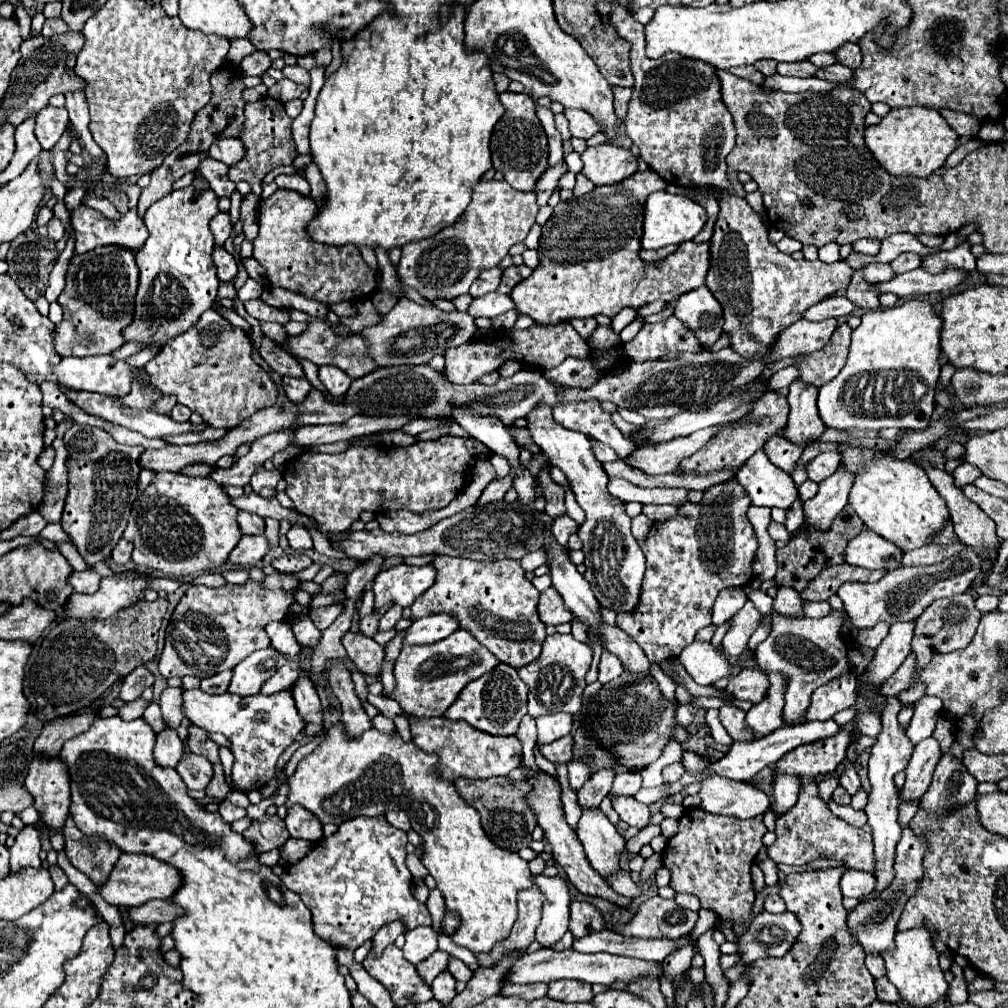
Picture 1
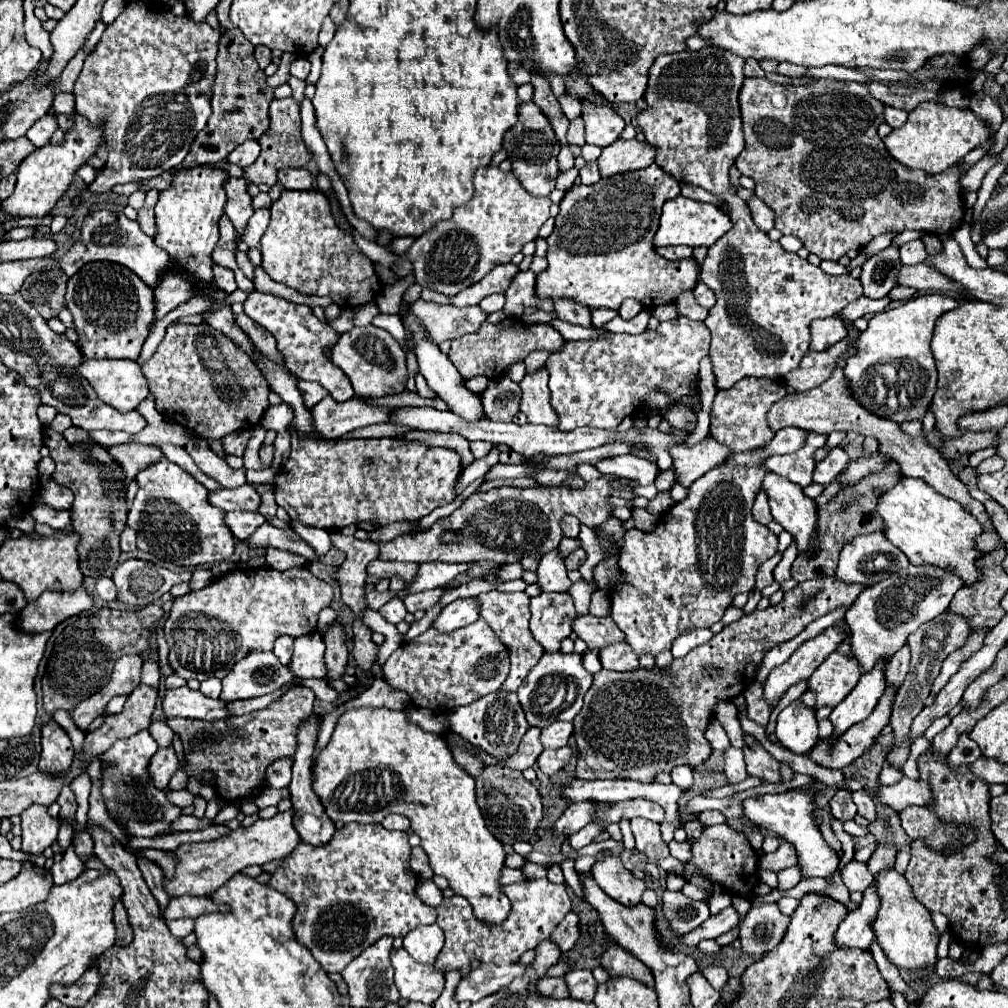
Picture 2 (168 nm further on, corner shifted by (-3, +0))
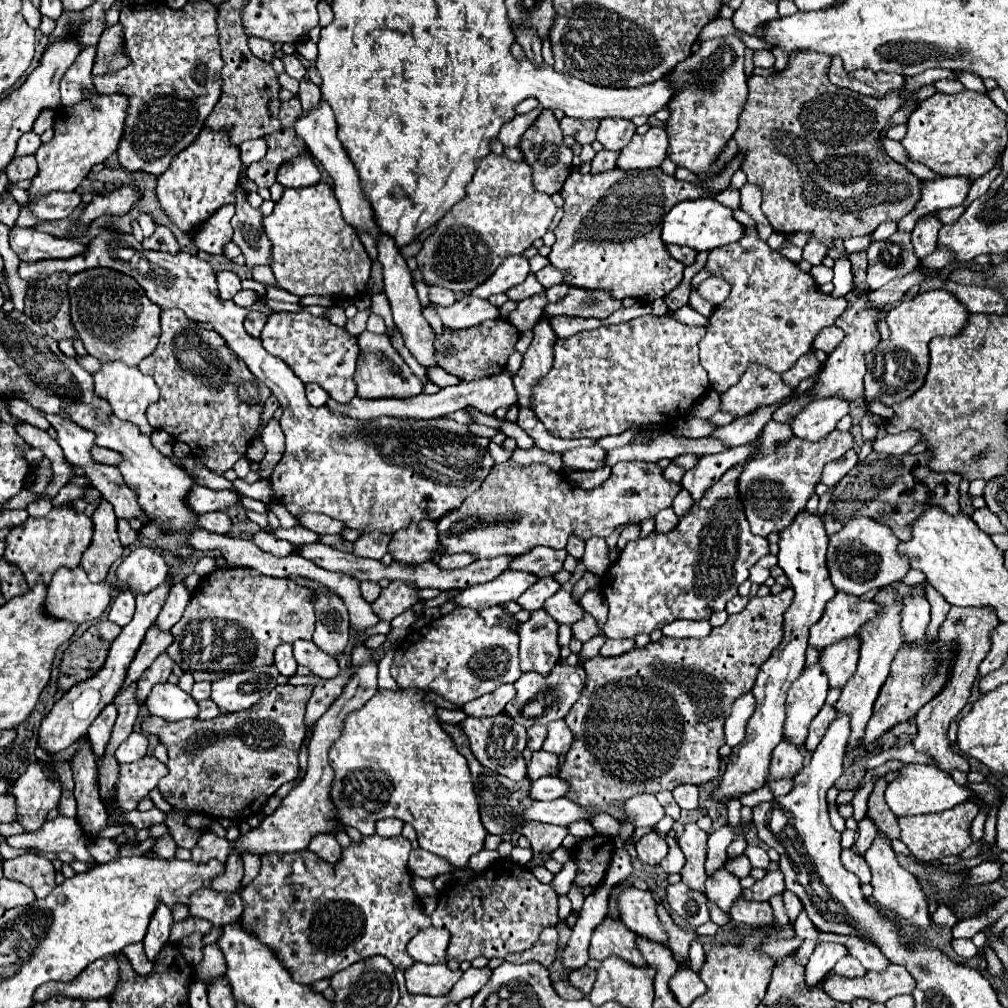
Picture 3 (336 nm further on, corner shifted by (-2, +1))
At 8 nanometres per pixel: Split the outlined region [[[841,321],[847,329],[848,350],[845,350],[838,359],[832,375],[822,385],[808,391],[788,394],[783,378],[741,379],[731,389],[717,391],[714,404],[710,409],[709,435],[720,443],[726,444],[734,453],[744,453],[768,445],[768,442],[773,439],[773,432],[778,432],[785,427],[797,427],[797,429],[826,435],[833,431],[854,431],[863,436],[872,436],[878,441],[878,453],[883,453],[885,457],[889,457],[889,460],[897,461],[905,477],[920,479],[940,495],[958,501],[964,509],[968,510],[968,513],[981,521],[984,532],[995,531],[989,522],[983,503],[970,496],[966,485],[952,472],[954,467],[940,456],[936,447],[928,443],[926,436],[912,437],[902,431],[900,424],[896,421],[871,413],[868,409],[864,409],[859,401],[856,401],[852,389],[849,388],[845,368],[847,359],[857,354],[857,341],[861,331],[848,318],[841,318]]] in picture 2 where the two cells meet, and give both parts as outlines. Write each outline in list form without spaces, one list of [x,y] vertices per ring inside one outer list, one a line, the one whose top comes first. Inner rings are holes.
[[[841,318],[841,321],[844,328],[847,329],[848,350],[845,350],[845,353],[838,359],[832,375],[822,385],[813,387],[808,391],[787,394],[772,405],[767,413],[767,420],[772,431],[778,432],[778,430],[785,427],[797,427],[797,429],[826,435],[833,433],[833,431],[854,431],[863,436],[872,436],[878,441],[878,453],[883,453],[885,457],[889,457],[889,460],[897,461],[905,477],[920,479],[940,495],[958,501],[964,509],[968,510],[968,513],[981,521],[984,532],[995,531],[989,522],[983,503],[970,496],[971,494],[966,485],[952,472],[954,467],[940,456],[940,452],[936,447],[928,443],[926,436],[912,437],[902,431],[900,424],[896,421],[871,413],[868,409],[864,409],[859,401],[856,401],[852,389],[849,388],[845,368],[847,359],[857,354],[857,341],[860,338],[861,331],[848,318]]]
[[[747,377],[736,382],[731,389],[717,391],[710,409],[709,435],[726,444],[734,453],[744,453],[768,445],[773,439],[773,431],[767,413],[772,405],[787,396],[786,386],[783,378]]]

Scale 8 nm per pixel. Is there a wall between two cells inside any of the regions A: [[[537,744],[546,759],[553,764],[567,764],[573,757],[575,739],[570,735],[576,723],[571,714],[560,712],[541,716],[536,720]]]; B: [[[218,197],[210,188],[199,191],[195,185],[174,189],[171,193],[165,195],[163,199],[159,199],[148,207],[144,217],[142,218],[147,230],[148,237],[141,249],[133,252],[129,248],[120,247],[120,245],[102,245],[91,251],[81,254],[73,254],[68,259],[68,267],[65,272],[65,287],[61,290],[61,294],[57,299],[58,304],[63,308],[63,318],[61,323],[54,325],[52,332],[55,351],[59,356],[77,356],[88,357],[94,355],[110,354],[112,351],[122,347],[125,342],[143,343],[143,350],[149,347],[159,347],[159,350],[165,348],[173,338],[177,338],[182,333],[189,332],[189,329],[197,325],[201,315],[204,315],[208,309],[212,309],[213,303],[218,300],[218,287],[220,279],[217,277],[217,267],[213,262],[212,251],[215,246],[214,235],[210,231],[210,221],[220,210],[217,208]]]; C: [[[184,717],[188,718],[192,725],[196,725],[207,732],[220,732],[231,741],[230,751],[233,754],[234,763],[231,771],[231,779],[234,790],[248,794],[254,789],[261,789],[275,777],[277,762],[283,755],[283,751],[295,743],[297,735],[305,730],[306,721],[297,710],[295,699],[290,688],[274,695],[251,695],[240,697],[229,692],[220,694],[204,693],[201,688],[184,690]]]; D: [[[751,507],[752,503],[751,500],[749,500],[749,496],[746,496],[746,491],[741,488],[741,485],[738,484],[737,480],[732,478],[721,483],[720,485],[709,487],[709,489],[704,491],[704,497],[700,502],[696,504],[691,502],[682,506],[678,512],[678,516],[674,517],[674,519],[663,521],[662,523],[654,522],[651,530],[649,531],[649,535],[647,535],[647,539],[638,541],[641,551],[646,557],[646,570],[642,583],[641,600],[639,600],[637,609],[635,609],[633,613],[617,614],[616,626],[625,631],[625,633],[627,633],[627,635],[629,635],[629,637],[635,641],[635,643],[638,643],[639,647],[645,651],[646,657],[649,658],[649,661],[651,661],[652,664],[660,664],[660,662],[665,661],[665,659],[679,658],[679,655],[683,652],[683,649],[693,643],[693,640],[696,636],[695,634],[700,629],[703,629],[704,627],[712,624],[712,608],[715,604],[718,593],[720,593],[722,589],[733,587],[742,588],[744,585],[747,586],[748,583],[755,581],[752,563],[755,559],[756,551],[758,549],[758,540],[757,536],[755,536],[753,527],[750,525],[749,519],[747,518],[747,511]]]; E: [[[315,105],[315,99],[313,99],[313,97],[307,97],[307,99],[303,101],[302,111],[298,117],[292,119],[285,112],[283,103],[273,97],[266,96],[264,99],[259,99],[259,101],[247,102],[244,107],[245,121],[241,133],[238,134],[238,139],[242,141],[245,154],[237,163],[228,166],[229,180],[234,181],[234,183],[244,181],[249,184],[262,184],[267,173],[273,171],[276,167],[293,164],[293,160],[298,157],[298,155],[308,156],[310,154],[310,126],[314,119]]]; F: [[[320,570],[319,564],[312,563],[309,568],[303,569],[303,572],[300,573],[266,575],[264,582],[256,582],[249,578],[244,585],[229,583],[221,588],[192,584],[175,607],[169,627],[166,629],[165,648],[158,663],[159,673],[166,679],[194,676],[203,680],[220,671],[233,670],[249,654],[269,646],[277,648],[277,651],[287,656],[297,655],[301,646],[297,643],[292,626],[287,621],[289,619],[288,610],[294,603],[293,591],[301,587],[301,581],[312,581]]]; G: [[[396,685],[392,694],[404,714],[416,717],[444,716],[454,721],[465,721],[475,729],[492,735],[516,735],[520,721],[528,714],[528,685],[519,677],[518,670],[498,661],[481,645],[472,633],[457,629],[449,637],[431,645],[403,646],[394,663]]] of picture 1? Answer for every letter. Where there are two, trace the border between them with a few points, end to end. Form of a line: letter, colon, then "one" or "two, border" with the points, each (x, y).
A: two, border (569, 734), (564, 734), (540, 746)
B: two, border (135, 253), (138, 277), (133, 297), (133, 313), (129, 323), (120, 332), (125, 341)
C: one
D: one
E: two, border (293, 119), (291, 136), (294, 148), (298, 154)
F: two, border (286, 620), (272, 620), (264, 627), (270, 645)
G: two, border (499, 663), (471, 680), (444, 711), (444, 715)

